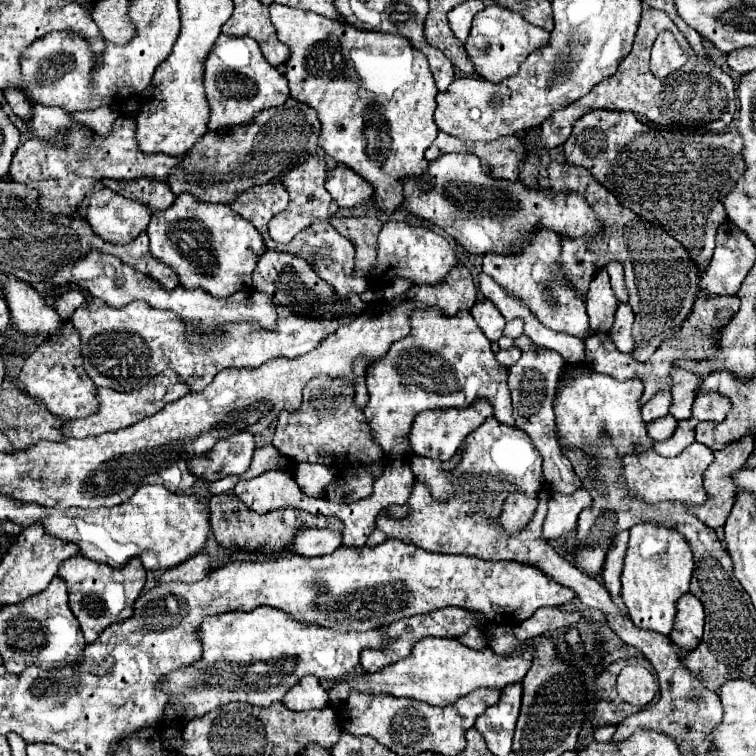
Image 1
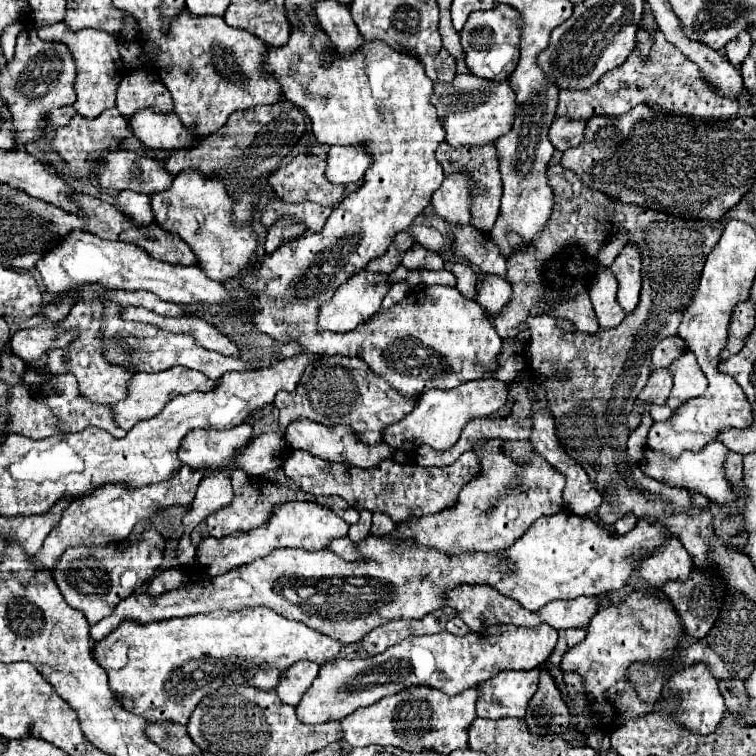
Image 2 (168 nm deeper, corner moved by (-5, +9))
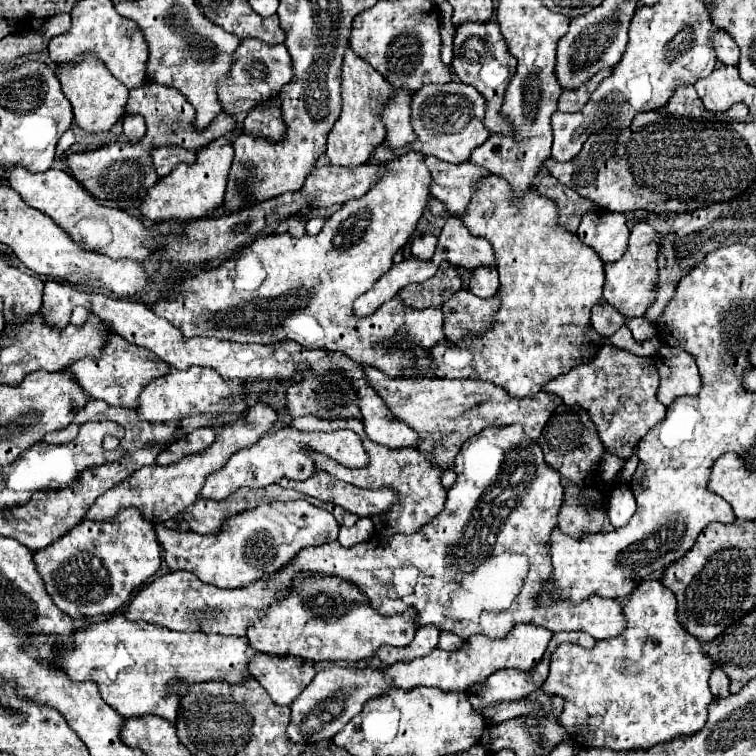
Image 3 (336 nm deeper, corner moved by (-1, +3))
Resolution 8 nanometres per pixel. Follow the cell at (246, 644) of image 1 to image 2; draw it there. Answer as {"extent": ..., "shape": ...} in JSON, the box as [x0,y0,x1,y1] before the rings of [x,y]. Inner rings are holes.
{"extent":[93,607,345,725],"shape":[[[251,607],[241,611],[221,609],[149,625],[121,623],[121,627],[111,631],[107,639],[99,641],[93,647],[93,655],[97,663],[107,671],[111,691],[123,697],[123,707],[127,711],[141,715],[151,723],[171,721],[187,725],[199,701],[219,687],[229,683],[251,683],[251,687],[257,687],[261,691],[273,691],[285,669],[297,661],[309,659],[323,665],[327,661],[335,661],[343,647],[345,645],[337,643],[337,639],[327,639],[327,635],[321,635],[299,621],[289,621],[265,607]]]}

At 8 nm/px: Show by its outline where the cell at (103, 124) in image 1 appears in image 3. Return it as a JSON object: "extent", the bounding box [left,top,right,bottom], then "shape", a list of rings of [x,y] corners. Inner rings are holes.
{"extent":[55,129,73,159],"shape":[[[69,129],[69,131],[65,131],[65,133],[63,133],[63,137],[61,137],[57,143],[55,159],[61,159],[61,157],[65,155],[65,151],[67,151],[71,145],[73,145],[73,131]]]}

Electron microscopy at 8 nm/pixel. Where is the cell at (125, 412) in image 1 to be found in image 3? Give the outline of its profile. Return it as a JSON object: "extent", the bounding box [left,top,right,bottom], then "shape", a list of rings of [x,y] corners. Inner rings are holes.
{"extent":[137,367,247,421],"shape":[[[189,367],[187,371],[173,369],[167,377],[159,377],[149,383],[141,397],[137,413],[141,419],[147,421],[173,421],[185,415],[197,413],[243,413],[247,409],[247,395],[243,393],[245,379],[223,379],[217,371],[209,367]]]}

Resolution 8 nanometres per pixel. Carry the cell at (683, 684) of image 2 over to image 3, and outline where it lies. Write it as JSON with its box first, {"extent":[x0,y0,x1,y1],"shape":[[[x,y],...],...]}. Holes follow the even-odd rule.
{"extent":[543,581,713,751],"shape":[[[641,581],[633,595],[629,597],[627,605],[625,605],[625,617],[627,617],[627,629],[615,637],[615,639],[609,639],[609,641],[597,641],[597,645],[593,649],[583,649],[575,643],[561,643],[553,655],[551,655],[551,667],[549,667],[549,677],[547,681],[543,683],[543,693],[547,695],[559,695],[563,697],[563,711],[559,715],[559,725],[565,729],[565,733],[577,743],[577,745],[587,745],[587,747],[609,747],[609,749],[615,749],[615,751],[627,751],[627,749],[647,749],[647,747],[653,747],[653,745],[659,745],[659,743],[665,743],[665,741],[671,741],[679,735],[693,735],[697,733],[699,729],[703,729],[703,725],[707,723],[707,705],[709,701],[713,701],[713,695],[709,691],[709,675],[713,671],[713,661],[709,661],[709,657],[705,657],[705,651],[703,651],[703,645],[693,637],[689,635],[677,621],[677,601],[673,597],[673,593],[669,593],[669,589],[665,589],[659,581]]]}

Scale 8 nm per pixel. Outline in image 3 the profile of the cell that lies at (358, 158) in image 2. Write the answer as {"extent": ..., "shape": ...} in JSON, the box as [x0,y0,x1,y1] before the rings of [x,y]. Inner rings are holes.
{"extent":[327,47,395,167],"shape":[[[347,47],[343,61],[343,111],[339,121],[333,125],[327,139],[327,157],[333,165],[353,167],[367,163],[371,151],[385,141],[385,123],[381,121],[381,111],[385,103],[395,95],[395,89],[363,59],[359,59],[351,47]]]}

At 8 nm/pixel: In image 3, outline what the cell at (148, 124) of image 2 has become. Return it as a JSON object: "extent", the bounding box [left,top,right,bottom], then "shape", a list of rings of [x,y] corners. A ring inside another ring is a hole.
{"extent":[123,115,145,141],"shape":[[[125,115],[123,119],[123,137],[127,141],[141,141],[145,135],[145,125],[137,115]]]}

